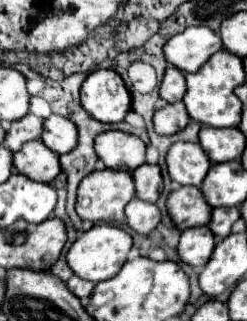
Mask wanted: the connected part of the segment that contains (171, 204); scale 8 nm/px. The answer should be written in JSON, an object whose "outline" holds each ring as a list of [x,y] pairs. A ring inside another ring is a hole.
{"outline":[[[180,187],[172,191],[166,199],[166,207],[168,215],[180,231],[206,225],[210,221],[212,207],[206,205],[198,187]]]}

